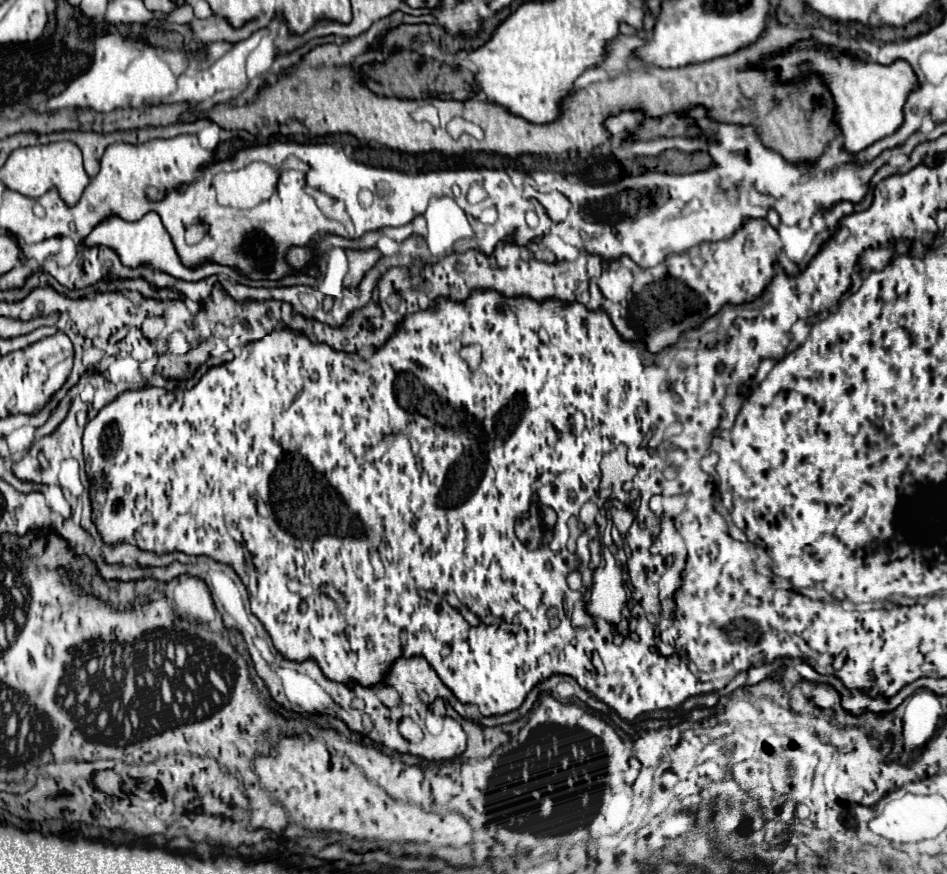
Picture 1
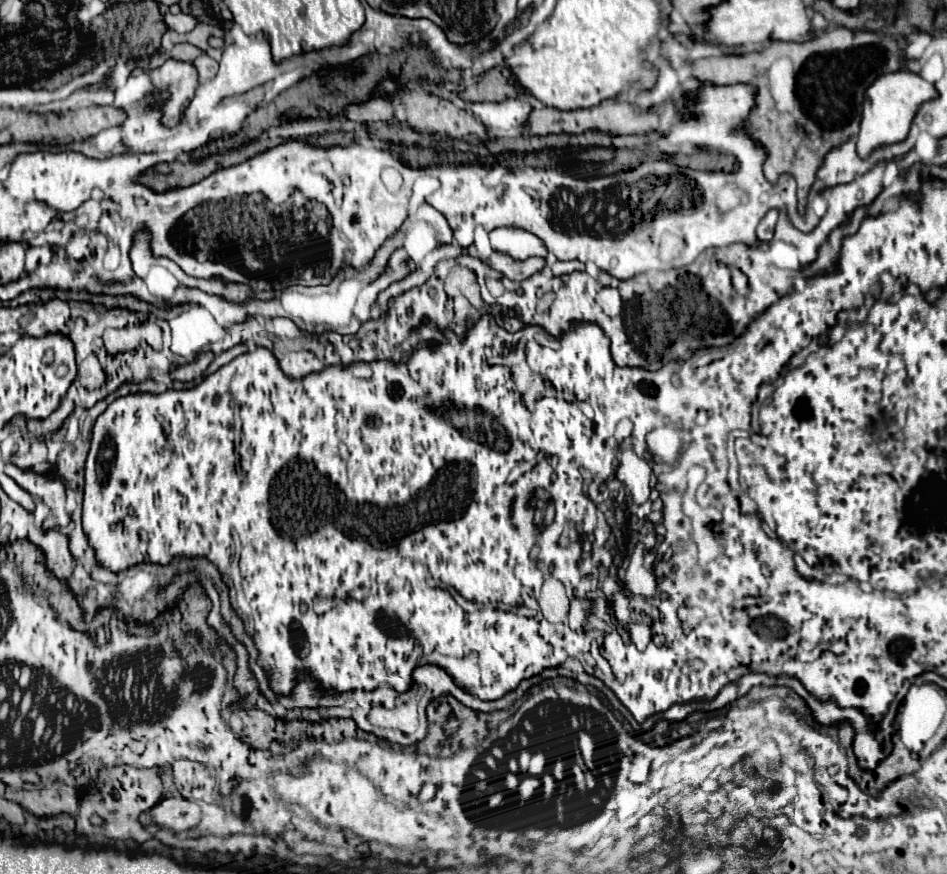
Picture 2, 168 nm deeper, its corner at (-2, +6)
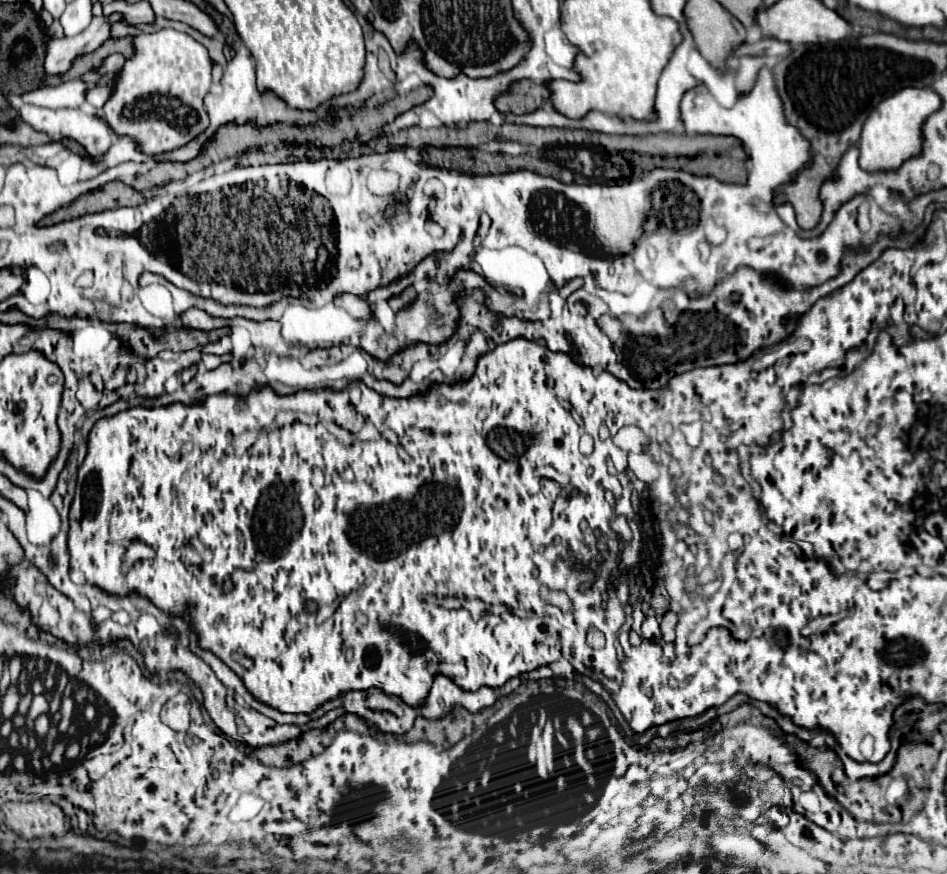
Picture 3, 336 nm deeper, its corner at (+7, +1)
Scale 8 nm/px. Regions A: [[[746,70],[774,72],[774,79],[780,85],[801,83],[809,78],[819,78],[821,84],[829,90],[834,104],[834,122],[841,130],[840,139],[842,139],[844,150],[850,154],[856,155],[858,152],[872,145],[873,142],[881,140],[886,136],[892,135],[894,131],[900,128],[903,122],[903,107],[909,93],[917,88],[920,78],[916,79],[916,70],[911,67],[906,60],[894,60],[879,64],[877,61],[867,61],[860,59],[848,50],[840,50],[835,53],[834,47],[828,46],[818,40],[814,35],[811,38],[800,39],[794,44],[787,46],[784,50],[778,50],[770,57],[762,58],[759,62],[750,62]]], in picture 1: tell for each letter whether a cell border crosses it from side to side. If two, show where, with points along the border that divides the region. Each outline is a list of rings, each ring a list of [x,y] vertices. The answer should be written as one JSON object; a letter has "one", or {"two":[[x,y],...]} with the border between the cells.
{"A":"one"}

